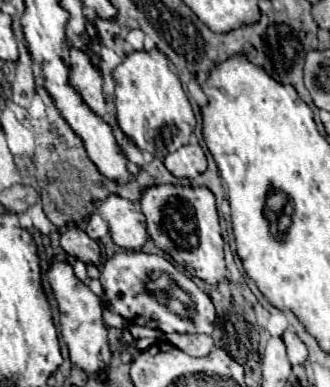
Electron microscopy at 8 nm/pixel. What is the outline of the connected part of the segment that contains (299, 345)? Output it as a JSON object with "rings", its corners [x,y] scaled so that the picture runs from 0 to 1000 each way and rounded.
{"rings":[[[873,848],[873,853],[855,863],[855,873],[861,873],[867,904],[873,904],[879,935],[885,935],[885,941],[915,941],[915,935],[927,935],[927,925],[933,925],[933,899],[927,899],[927,889],[903,873],[903,863],[891,858],[891,848]]]}

